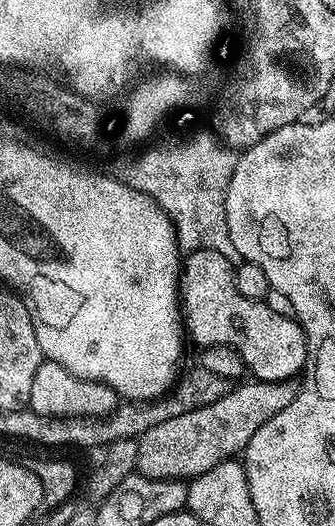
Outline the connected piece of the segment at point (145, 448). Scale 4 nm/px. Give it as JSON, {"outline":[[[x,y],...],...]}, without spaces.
{"outline":[[[251,379],[248,382],[248,385],[236,384],[230,393],[211,406],[187,411],[183,415],[173,416],[173,419],[165,419],[165,423],[157,423],[157,427],[149,427],[149,431],[137,438],[136,470],[149,479],[182,481],[209,471],[209,467],[217,467],[217,463],[232,460],[246,450],[249,439],[257,435],[262,425],[293,403],[301,388],[300,382],[295,379]]]}

